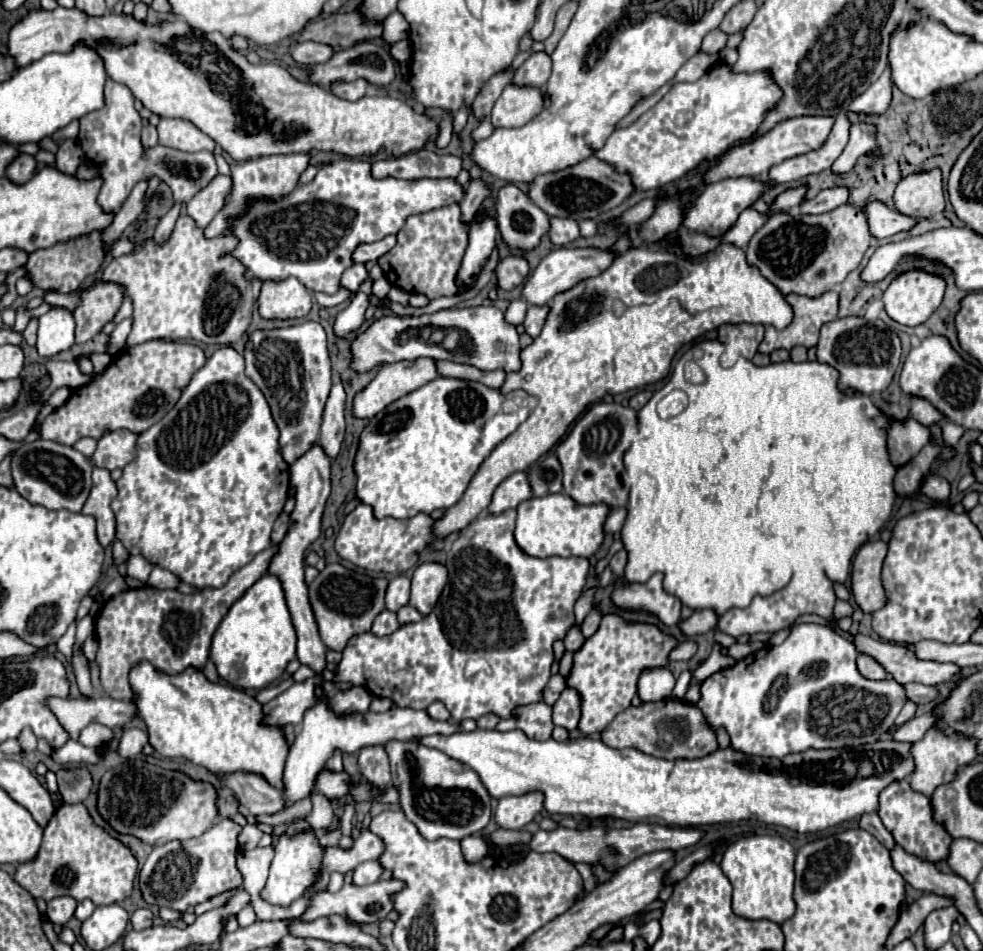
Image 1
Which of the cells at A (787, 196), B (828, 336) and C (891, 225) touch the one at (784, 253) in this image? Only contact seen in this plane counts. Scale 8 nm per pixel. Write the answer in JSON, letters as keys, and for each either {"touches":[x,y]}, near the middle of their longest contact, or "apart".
{"A":{"touches":[784,212]},"B":"apart","C":{"touches":[867,224]}}

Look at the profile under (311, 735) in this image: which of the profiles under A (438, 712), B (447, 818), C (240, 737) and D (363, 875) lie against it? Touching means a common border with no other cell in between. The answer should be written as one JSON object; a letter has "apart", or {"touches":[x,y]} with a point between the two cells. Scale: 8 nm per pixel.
{"A":{"touches":[436,719]},"B":{"touches":[400,740]},"C":{"touches":[284,766]},"D":"apart"}

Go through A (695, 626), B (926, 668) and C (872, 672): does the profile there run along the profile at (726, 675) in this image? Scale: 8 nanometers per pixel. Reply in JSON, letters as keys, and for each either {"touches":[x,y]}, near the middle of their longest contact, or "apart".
{"A":"apart","B":{"touches":[855,648]},"C":{"touches":[861,673]}}

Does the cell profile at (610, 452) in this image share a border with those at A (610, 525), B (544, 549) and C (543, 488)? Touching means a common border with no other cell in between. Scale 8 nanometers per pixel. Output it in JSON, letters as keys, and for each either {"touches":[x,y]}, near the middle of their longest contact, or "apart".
{"A":{"touches":[618,507]},"B":{"touches":[585,504]},"C":{"touches":[560,468]}}

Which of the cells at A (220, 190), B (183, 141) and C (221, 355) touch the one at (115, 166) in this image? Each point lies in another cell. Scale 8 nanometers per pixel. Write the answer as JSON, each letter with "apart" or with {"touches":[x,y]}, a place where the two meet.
{"A":{"touches":[202,187]},"B":{"touches":[189,152]},"C":"apart"}

